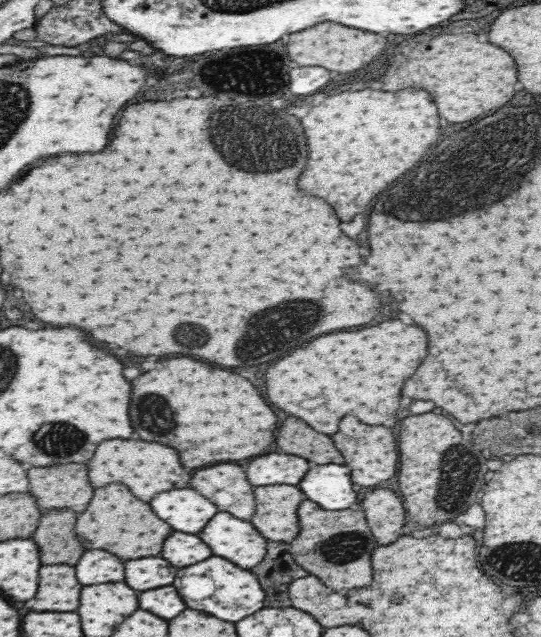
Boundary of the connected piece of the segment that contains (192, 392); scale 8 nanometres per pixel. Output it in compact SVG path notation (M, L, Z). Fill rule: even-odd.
M187 356L157 362L153 370L133 380L131 422L139 440L175 446L175 450L179 450L183 466L187 468L201 468L205 464L225 462L225 460L245 460L255 454L263 454L271 446L277 430L277 416L257 390L253 406L253 384L247 378L241 378L231 370L213 368L211 364L207 368L205 362Z

